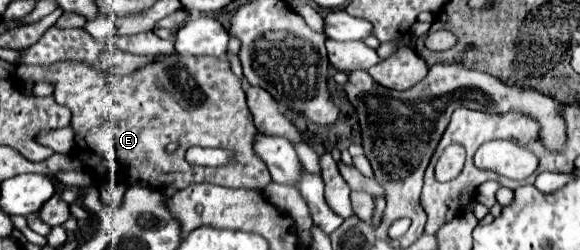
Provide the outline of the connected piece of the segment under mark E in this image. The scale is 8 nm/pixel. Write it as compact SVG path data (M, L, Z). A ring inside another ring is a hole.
M157 56L153 64L143 66L141 70L133 72L133 76L113 76L109 72L95 70L87 64L69 64L59 62L49 68L39 66L19 66L19 78L27 78L31 82L47 80L55 84L55 102L67 106L71 110L71 128L75 130L75 150L73 154L83 162L87 170L95 170L119 175L125 169L125 182L139 184L145 188L165 188L175 184L179 190L187 188L195 182L211 182L231 188L265 188L271 182L267 166L259 156L253 152L253 136L257 134L253 126L253 116L245 102L245 92L241 80L233 74L231 66L223 58L211 56ZM175 142L177 150L167 152L167 144ZM191 146L205 146L205 148L225 148L231 150L235 156L215 168L207 166L191 166L185 160L185 152Z

